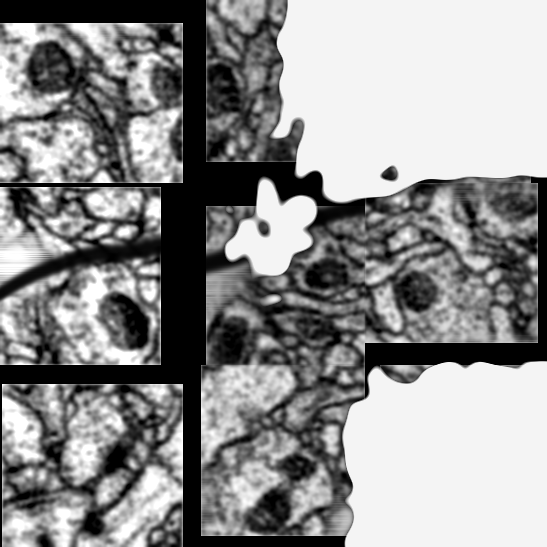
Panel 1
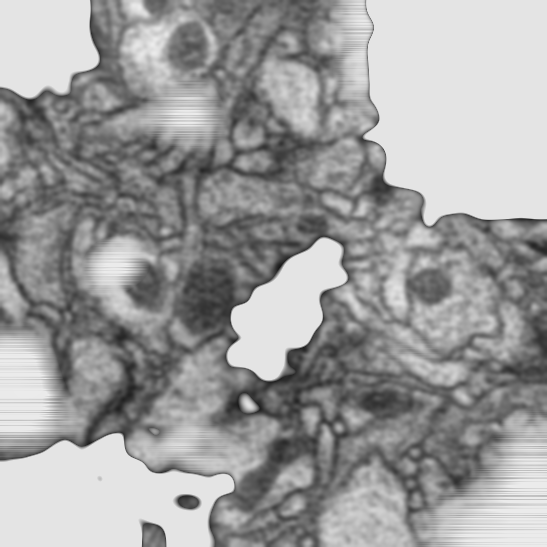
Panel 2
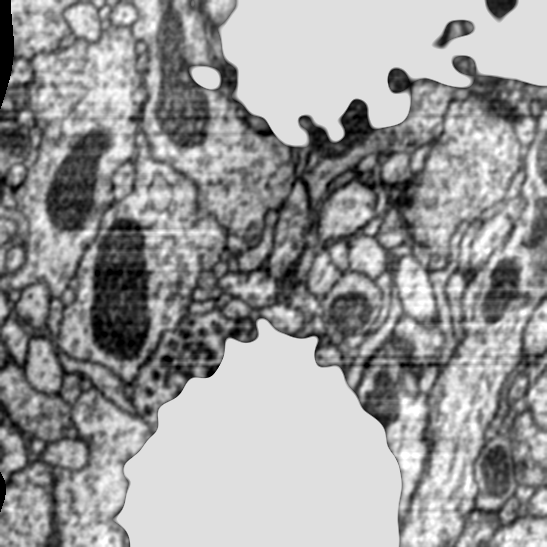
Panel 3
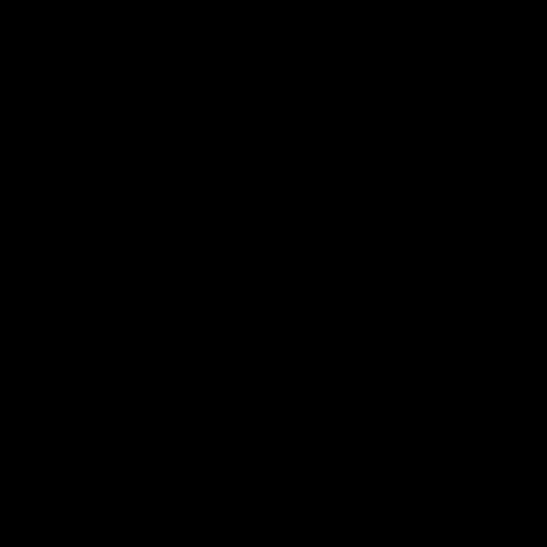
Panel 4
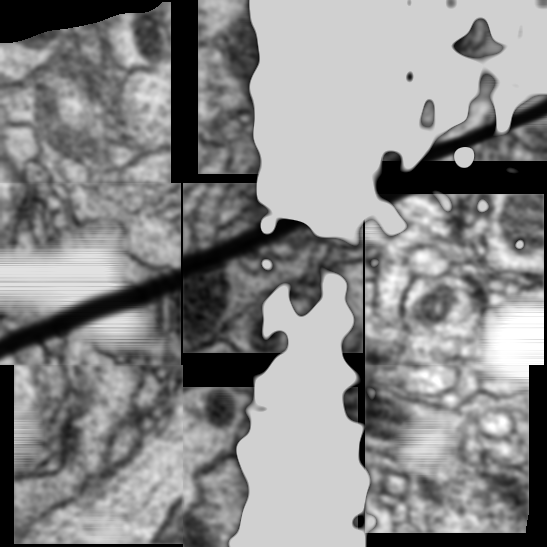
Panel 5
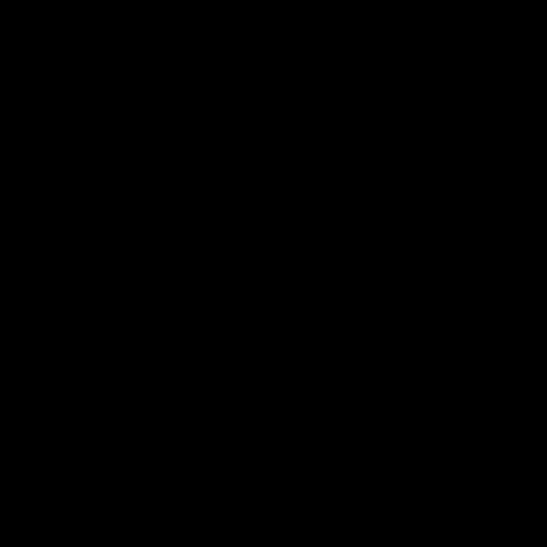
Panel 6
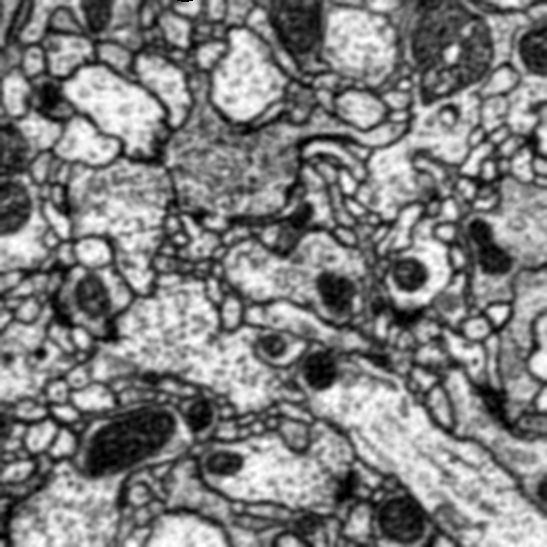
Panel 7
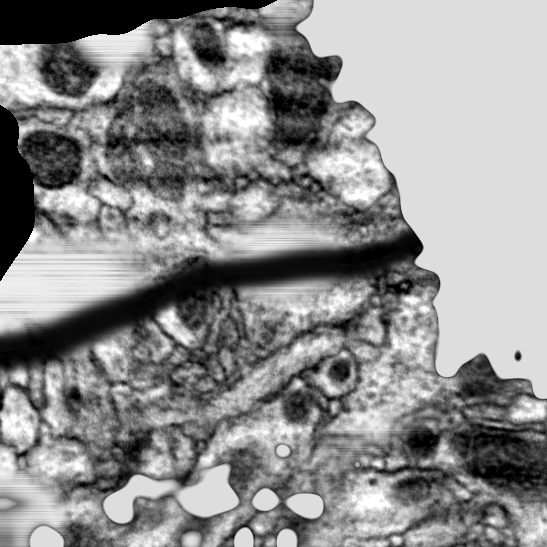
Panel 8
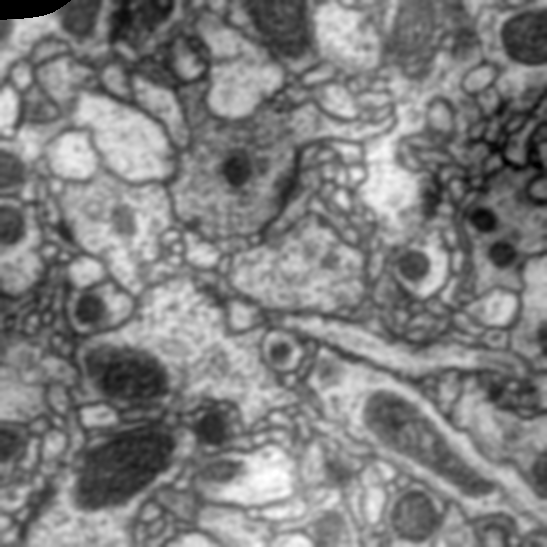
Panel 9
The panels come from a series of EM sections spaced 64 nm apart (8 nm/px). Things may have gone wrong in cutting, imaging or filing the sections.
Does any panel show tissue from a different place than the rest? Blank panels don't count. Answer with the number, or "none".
3

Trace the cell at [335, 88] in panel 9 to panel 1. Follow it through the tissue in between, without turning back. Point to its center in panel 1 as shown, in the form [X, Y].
[123, 203]

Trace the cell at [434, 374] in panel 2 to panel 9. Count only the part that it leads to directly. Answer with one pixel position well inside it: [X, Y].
[101, 416]

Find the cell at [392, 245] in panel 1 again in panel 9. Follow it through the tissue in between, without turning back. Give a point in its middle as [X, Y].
[81, 272]

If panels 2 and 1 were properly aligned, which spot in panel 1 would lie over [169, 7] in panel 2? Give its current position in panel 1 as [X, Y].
[175, 91]

